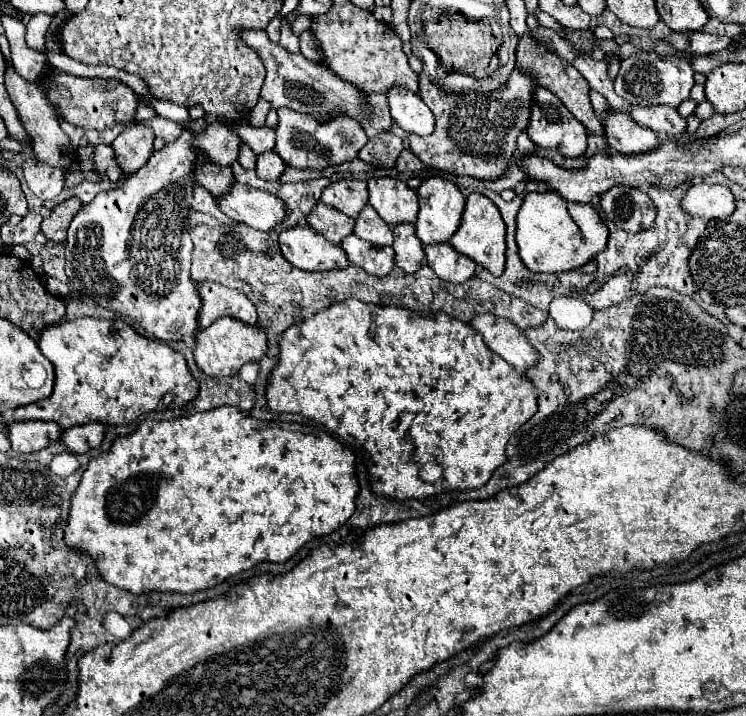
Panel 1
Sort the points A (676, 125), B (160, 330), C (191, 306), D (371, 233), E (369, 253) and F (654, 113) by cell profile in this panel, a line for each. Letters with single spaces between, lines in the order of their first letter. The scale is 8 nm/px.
A F
B C
D
E

